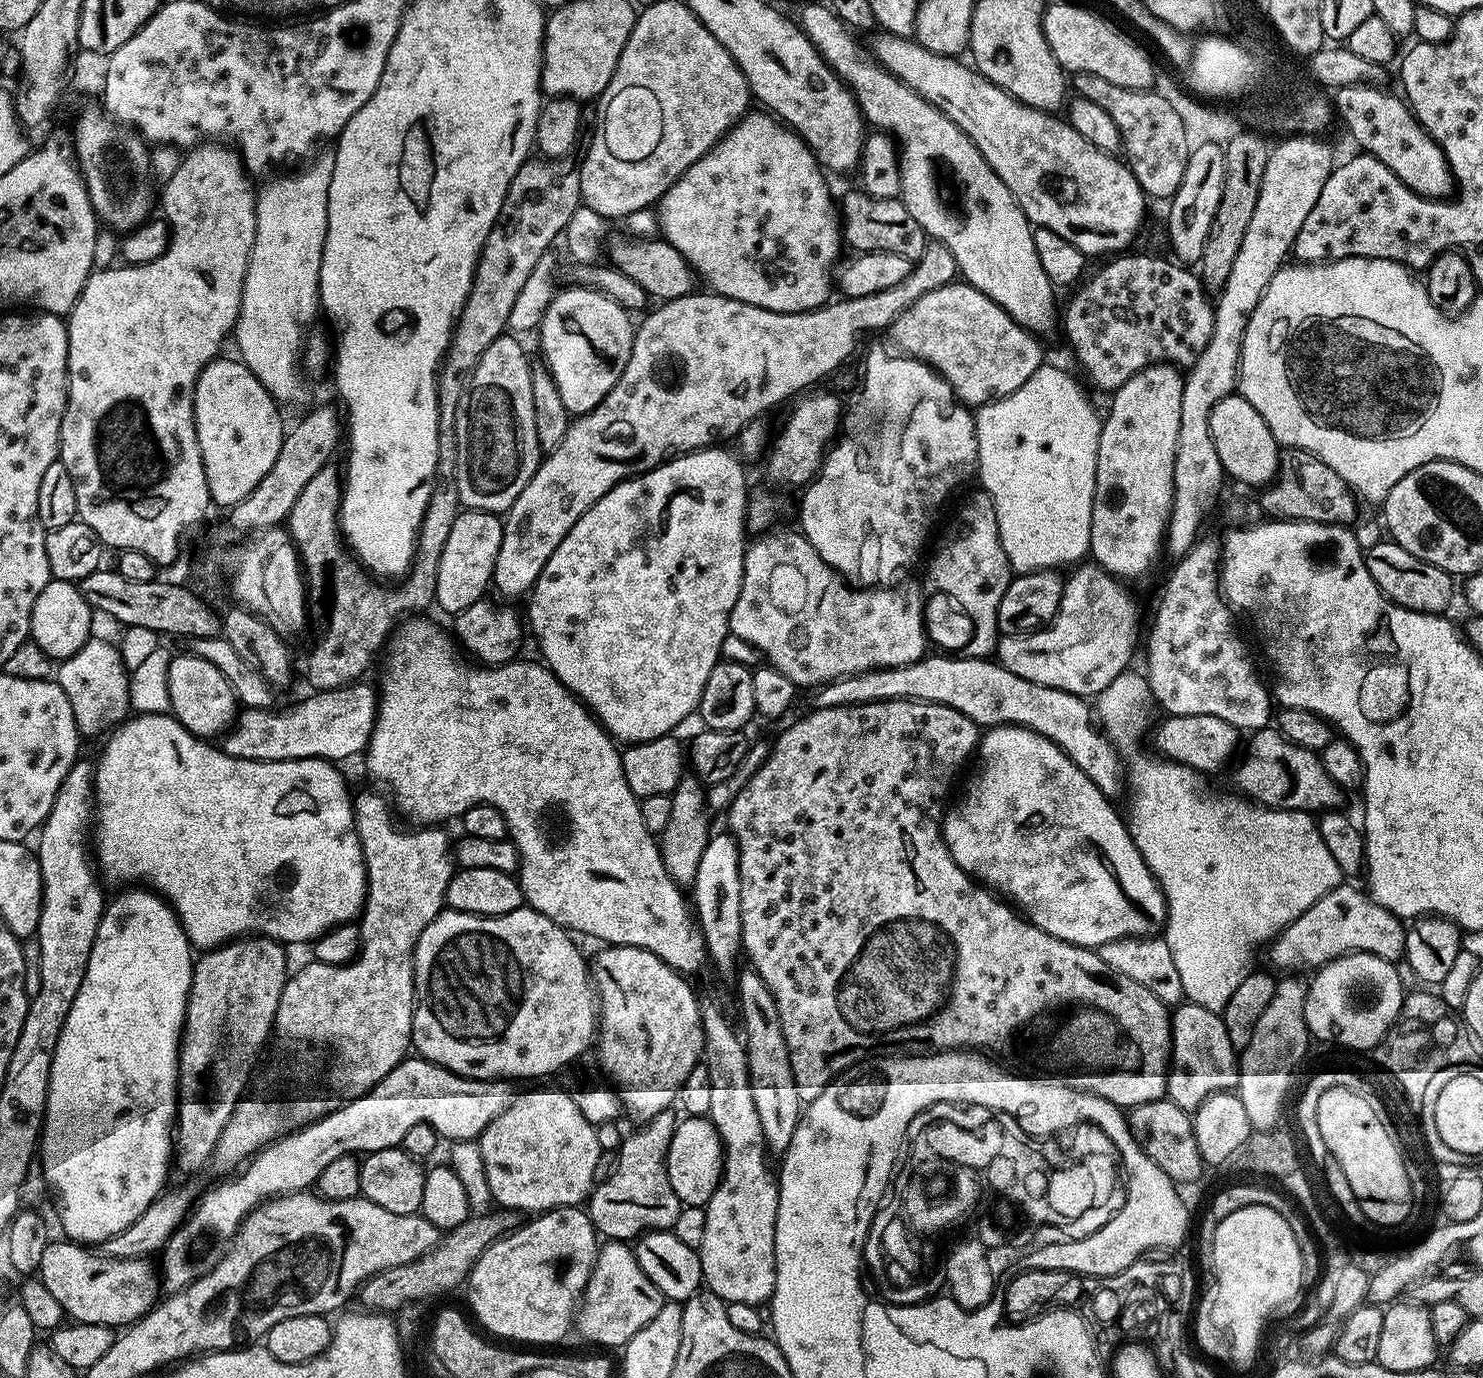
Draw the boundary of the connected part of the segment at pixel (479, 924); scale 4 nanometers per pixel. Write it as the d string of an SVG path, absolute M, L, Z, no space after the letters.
M522 906L518 910L510 910L510 914L501 916L475 916L469 912L453 912L442 910L422 930L422 934L416 943L412 969L414 970L414 990L416 991L416 1003L412 1010L412 1039L411 1047L423 1059L432 1064L442 1066L459 1076L474 1078L475 1080L528 1080L531 1076L552 1076L559 1068L567 1066L571 1060L576 1060L584 1051L593 1047L598 1035L598 997L594 991L590 964L580 953L580 948L572 940L573 937L561 924L554 923L546 914L538 910Z

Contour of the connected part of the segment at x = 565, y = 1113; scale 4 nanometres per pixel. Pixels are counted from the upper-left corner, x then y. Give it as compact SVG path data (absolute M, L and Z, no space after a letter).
M540 1088L537 1092L526 1093L525 1096L517 1095L513 1099L512 1104L506 1106L506 1110L502 1110L502 1114L498 1114L498 1118L494 1118L494 1122L490 1122L490 1126L486 1126L484 1133L478 1137L482 1162L486 1166L488 1185L492 1191L493 1201L501 1209L511 1210L521 1214L527 1214L527 1212L532 1212L528 1214L539 1214L541 1212L547 1212L549 1208L567 1208L587 1201L590 1193L593 1191L594 1181L597 1179L596 1167L600 1164L600 1136L596 1132L599 1132L597 1125L591 1124L584 1117L582 1110L578 1110L576 1101L571 1095L567 1096L566 1093L559 1092L556 1088Z

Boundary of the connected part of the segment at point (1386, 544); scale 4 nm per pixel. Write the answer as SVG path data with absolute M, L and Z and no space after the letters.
M1388 538L1381 539L1373 548L1367 549L1364 561L1366 570L1370 570L1370 578L1374 578L1382 594L1398 606L1435 616L1449 611L1447 608L1452 604L1452 583L1454 583L1451 572L1442 570L1422 558L1414 558L1410 550L1402 550L1402 546Z

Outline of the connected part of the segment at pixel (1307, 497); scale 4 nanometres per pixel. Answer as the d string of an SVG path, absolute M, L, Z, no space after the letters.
M1284 448L1272 483L1263 489L1260 508L1263 515L1277 520L1305 520L1323 524L1351 525L1356 516L1357 497L1326 462L1301 448Z

